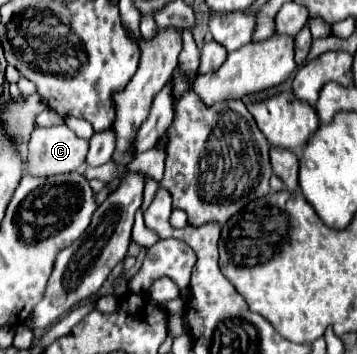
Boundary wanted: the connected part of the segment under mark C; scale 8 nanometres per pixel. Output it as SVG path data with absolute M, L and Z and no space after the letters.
M68 126L36 128L30 140L28 170L36 176L76 172L86 158L88 140L76 136Z

